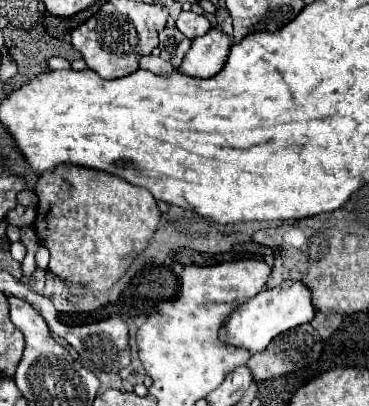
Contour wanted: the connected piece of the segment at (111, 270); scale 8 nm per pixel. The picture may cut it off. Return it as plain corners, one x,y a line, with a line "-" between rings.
53,169
53,173
41,175
41,181
35,185
35,193
39,203
31,229
37,233
41,245
51,253
49,271
61,277
69,287
81,285
93,291
111,289
131,267
135,257
147,249
161,221
157,201
145,187
131,185
109,173
97,173
95,169

